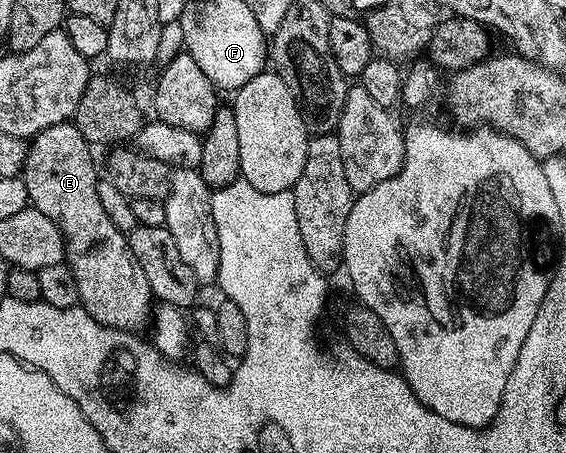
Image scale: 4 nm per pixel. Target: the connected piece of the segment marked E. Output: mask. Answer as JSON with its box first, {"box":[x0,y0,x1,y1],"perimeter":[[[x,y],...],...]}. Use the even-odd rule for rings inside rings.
{"box":[22,121,154,332],"perimeter":[[[75,121],[54,124],[40,131],[27,143],[28,154],[24,157],[22,177],[26,184],[26,192],[31,209],[42,212],[42,216],[50,216],[64,237],[64,252],[67,265],[74,272],[74,281],[78,283],[79,305],[98,324],[109,330],[125,332],[139,331],[139,326],[147,327],[154,314],[152,289],[146,280],[146,272],[138,264],[138,260],[128,250],[126,234],[114,226],[99,200],[98,174],[96,162],[92,159],[93,147],[82,136]]]}

